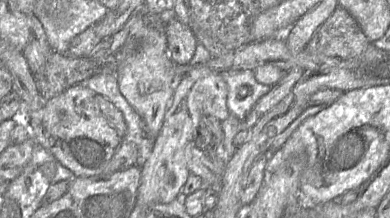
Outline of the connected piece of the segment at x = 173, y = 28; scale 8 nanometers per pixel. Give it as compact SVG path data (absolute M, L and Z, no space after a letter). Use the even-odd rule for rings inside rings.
M167 17L166 38L170 59L176 65L187 65L198 44L192 30L177 17Z

